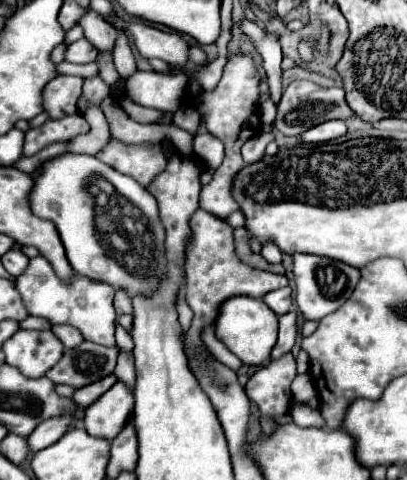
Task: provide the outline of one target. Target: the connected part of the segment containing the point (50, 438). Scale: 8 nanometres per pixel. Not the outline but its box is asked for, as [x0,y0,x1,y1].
[27,418,69,452]

